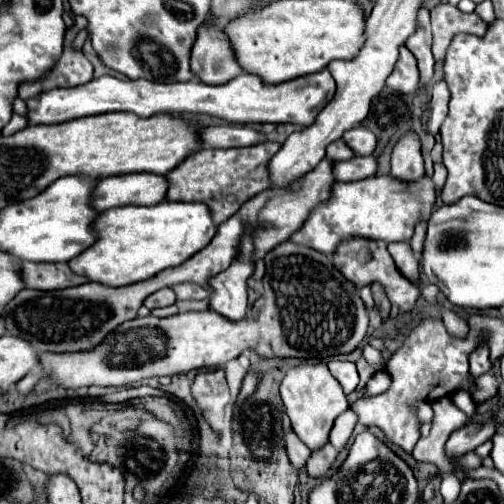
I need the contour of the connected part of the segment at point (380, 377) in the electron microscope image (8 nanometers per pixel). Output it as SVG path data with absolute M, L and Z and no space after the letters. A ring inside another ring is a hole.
M378 370L366 384L366 396L374 396L380 392L386 392L390 386L390 376L386 370Z

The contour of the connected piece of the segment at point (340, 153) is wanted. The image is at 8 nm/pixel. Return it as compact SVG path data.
M336 140L326 148L326 156L330 156L332 160L348 160L354 156L354 152L344 144L344 140Z

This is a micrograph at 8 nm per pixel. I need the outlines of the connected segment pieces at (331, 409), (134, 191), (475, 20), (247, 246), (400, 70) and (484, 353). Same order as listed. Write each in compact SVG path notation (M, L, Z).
M325 362L304 363L288 370L288 374L282 380L282 402L286 408L286 414L292 422L292 430L298 434L298 438L310 448L322 448L322 444L328 444L332 424L336 416L348 410L346 394L342 392L338 380L330 376L330 370Z
M122 174L102 178L92 192L92 208L104 212L116 206L152 206L164 200L168 190L166 176L158 174Z
M438 4L430 10L430 14L432 14L432 34L434 34L432 52L436 60L444 60L446 48L456 34L464 32L464 34L484 36L488 28L488 24L482 18L478 18L474 12L464 14L450 4Z
M246 234L240 242L240 258L236 258L228 270L210 280L214 290L210 296L210 310L226 316L228 320L242 320L248 314L246 280L254 272L252 250L250 234Z
M402 44L400 46L400 58L394 66L394 72L388 76L386 84L394 88L396 92L406 92L406 94L416 94L420 88L420 72L418 72L418 62L414 54Z
M480 346L476 348L472 354L470 354L470 374L474 378L486 374L488 370L492 368L492 362L490 362L490 352L486 346Z

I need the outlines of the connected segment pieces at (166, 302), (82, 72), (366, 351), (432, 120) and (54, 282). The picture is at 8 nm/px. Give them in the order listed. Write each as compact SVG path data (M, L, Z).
M162 288L162 290L154 292L154 294L150 294L150 296L146 298L144 306L148 306L150 310L154 310L154 308L170 306L170 304L174 304L174 302L176 302L176 294L174 294L174 290L172 290L172 288Z
M70 28L66 32L66 46L64 46L64 54L58 60L58 64L54 66L54 70L50 72L50 76L46 76L40 82L32 82L32 84L20 84L18 94L22 100L34 98L42 92L54 90L54 88L72 88L72 86L82 86L88 84L92 80L92 64L84 58L84 54L76 54L70 44L74 40L74 36L78 34L78 28Z
M369 344L363 348L362 356L371 365L384 366L381 352Z
M436 82L432 98L428 102L428 124L426 124L426 128L432 136L436 136L440 132L440 126L448 114L448 100L450 100L450 92L448 92L446 84Z
M22 262L20 276L22 276L24 286L38 288L38 290L58 290L58 288L70 288L70 286L88 282L84 276L74 274L66 262L62 264Z

